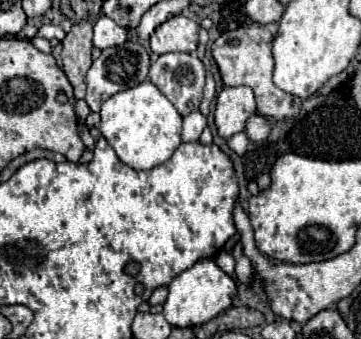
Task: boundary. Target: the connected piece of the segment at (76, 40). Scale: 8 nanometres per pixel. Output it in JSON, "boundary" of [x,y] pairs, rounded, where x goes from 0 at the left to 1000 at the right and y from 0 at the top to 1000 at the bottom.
{"boundary":[[[222,62],[172,121],[172,204],[205,257],[205,286],[238,280],[238,204],[255,192],[255,68]]]}

